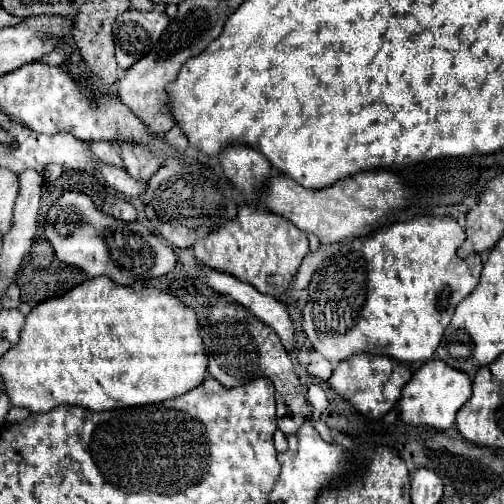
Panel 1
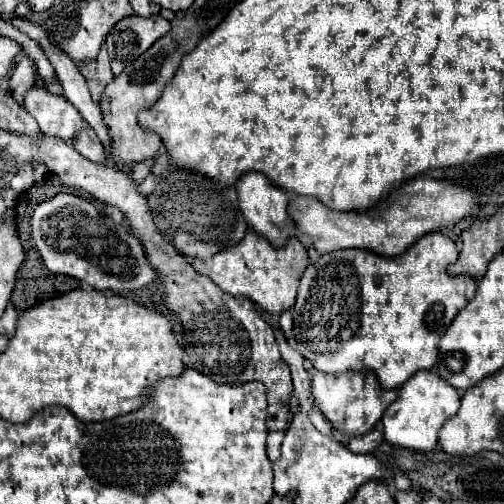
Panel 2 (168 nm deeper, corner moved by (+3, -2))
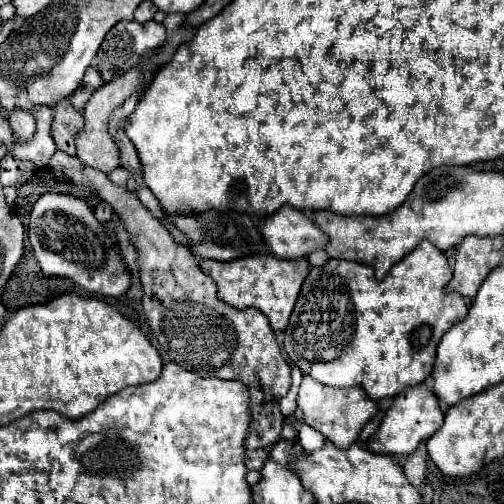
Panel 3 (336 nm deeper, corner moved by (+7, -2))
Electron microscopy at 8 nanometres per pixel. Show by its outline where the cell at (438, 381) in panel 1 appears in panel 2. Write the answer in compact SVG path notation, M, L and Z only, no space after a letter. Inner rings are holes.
M421 370L411 376L399 390L399 398L385 410L383 426L385 426L385 440L393 446L403 446L411 450L433 450L439 440L439 430L451 416L457 414L461 406L459 392L441 380L441 376Z

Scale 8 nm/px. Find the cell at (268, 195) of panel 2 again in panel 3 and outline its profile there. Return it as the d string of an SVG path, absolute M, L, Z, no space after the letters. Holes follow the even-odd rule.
M283 206L275 214L263 218L261 234L277 258L297 260L313 250L325 248L327 240L313 220L291 206Z

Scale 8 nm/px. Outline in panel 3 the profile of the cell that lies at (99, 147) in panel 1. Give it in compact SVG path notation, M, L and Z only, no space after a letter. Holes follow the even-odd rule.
M63 100L53 108L53 124L51 124L51 136L57 144L57 148L65 154L75 154L75 136L83 128L83 116L77 112L69 100Z

